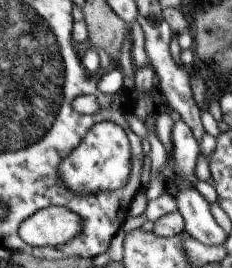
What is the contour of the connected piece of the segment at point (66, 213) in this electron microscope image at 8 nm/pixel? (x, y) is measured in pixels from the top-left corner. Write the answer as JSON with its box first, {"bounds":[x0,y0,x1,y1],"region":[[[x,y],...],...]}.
{"bounds":[20,206,83,247],"region":[[[50,206],[37,211],[20,228],[20,236],[33,247],[52,246],[73,241],[83,231],[83,219],[65,206]]]}

